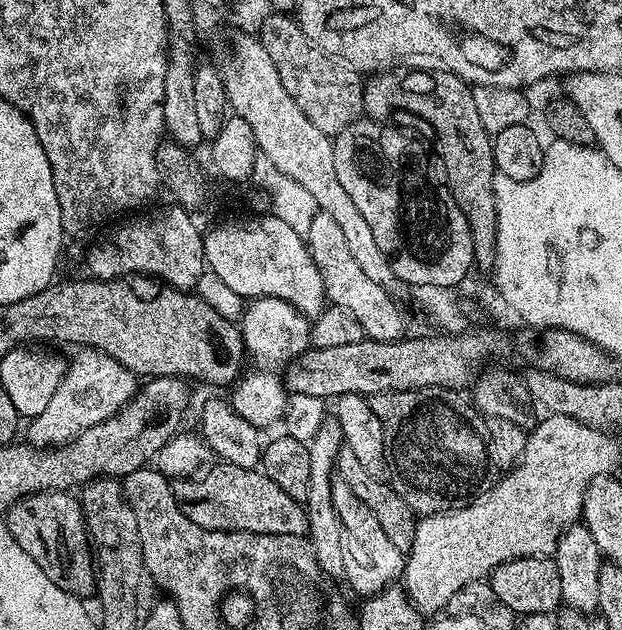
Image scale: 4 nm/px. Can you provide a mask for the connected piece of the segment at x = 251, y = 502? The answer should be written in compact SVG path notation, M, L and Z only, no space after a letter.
M226 462L216 463L206 471L190 478L174 481L175 500L183 513L202 528L211 532L252 532L253 534L273 534L274 536L308 535L307 509L300 501L293 499L272 478L262 470L255 468L238 468Z

